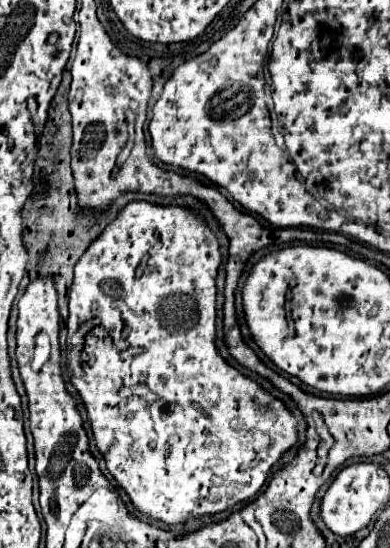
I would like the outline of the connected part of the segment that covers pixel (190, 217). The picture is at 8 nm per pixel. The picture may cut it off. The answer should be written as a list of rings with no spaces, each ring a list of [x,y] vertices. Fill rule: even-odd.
[[[135,201],[135,203],[129,203],[121,213],[119,213],[119,217],[111,223],[111,225],[107,225],[107,229],[99,235],[99,239],[97,241],[93,241],[91,243],[91,247],[83,253],[83,257],[79,259],[79,263],[75,265],[75,279],[73,279],[73,285],[71,285],[71,295],[69,295],[69,319],[67,319],[67,327],[69,327],[69,331],[71,331],[71,335],[83,325],[83,323],[91,323],[91,321],[95,321],[95,319],[99,319],[101,321],[101,325],[99,327],[95,327],[91,333],[89,333],[89,337],[87,337],[87,343],[85,343],[85,347],[83,347],[83,351],[81,351],[81,375],[79,377],[71,377],[71,383],[75,385],[75,389],[79,391],[79,395],[81,395],[81,399],[83,399],[83,403],[85,403],[85,409],[87,409],[87,413],[89,413],[89,421],[91,421],[91,427],[93,427],[93,433],[95,433],[95,441],[97,441],[97,447],[101,449],[101,453],[103,453],[103,457],[105,457],[105,461],[107,461],[107,469],[109,469],[109,473],[117,479],[117,483],[127,491],[127,495],[131,497],[131,501],[133,501],[133,505],[141,511],[141,513],[145,513],[147,517],[151,517],[151,519],[159,519],[159,521],[165,521],[165,523],[169,523],[169,525],[177,525],[177,523],[183,523],[183,521],[187,521],[187,519],[195,519],[195,517],[203,517],[203,515],[215,515],[215,513],[221,513],[221,511],[225,511],[225,509],[229,509],[229,507],[233,507],[235,503],[239,503],[239,501],[245,501],[245,499],[251,499],[261,487],[263,487],[263,483],[267,481],[267,475],[269,475],[269,469],[281,459],[281,455],[297,441],[297,421],[293,419],[293,415],[287,411],[287,407],[279,401],[279,399],[275,399],[275,397],[271,397],[271,395],[267,395],[255,381],[251,381],[251,379],[247,379],[245,375],[241,375],[237,369],[233,369],[231,365],[227,365],[225,361],[223,361],[223,357],[219,355],[219,351],[217,351],[217,347],[215,347],[215,317],[217,317],[217,313],[215,313],[215,295],[217,295],[217,291],[215,291],[215,277],[217,277],[217,269],[219,269],[219,265],[221,265],[221,253],[219,253],[219,241],[215,239],[215,235],[211,233],[211,229],[209,227],[205,227],[205,221],[201,219],[201,217],[197,217],[197,215],[193,215],[189,209],[185,209],[185,207],[161,207],[161,205],[151,205],[151,203],[145,203],[145,201]],[[145,255],[149,255],[149,271],[147,269],[143,269],[141,271],[141,267],[143,267],[143,259],[145,259]],[[135,385],[147,385],[147,389],[151,391],[151,393],[155,393],[157,397],[155,397],[155,401],[151,401],[151,405],[147,405],[147,409],[143,409],[143,413],[135,413],[135,405],[139,405],[139,401],[147,401],[147,399],[143,399],[141,395],[131,395],[131,397],[121,397],[119,395],[119,389],[121,387],[135,387]],[[115,395],[119,395],[119,409],[123,409],[123,421],[111,421],[111,417],[107,417],[107,413],[103,413],[103,401],[101,399],[109,399],[109,397],[115,397]]]

